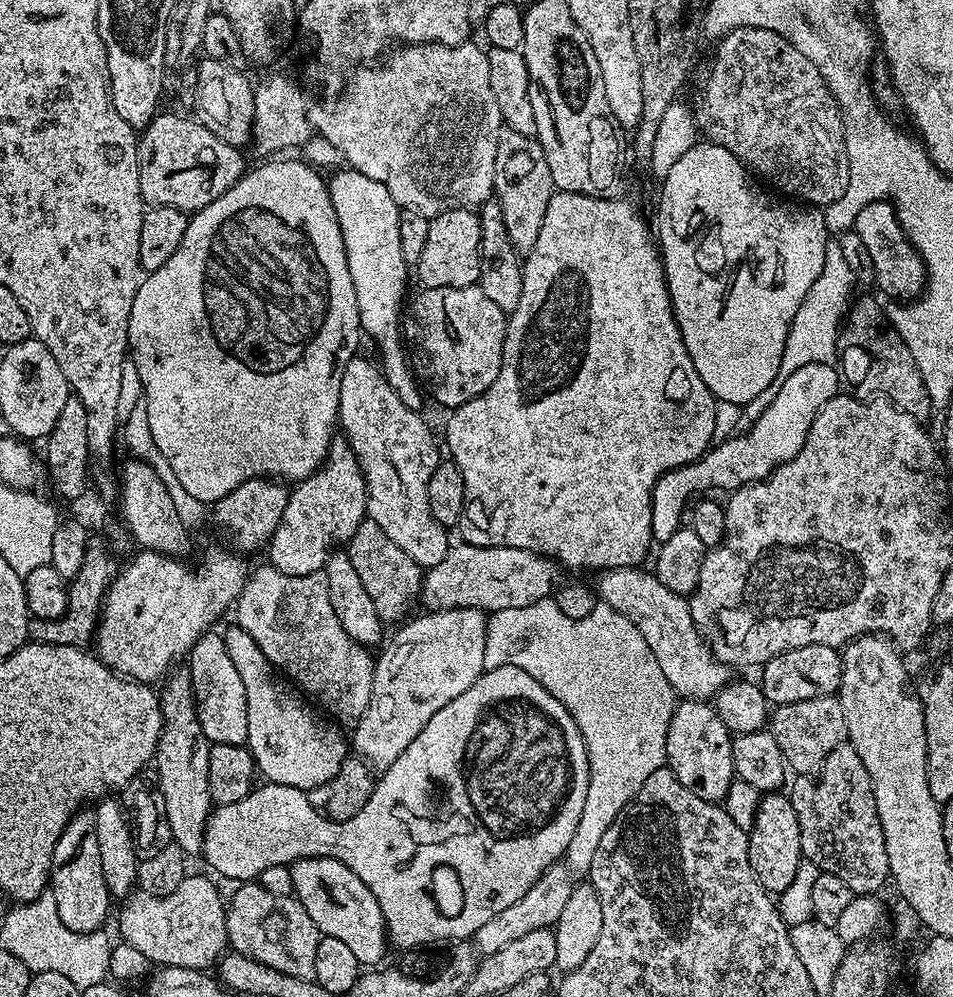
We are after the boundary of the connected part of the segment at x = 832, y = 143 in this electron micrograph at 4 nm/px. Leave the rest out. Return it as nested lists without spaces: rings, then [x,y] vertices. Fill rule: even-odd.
[[[733,28],[719,37],[717,44],[700,88],[700,101],[694,104],[699,135],[707,143],[726,146],[749,172],[765,185],[773,184],[778,191],[793,196],[793,201],[808,206],[838,203],[850,187],[844,123],[836,96],[829,92],[818,66],[774,30]]]

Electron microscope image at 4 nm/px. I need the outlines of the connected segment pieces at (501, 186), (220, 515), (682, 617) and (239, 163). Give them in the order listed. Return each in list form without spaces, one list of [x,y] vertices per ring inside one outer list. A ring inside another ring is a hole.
[[[501,131],[494,196],[500,201],[502,216],[506,218],[506,232],[510,234],[510,242],[514,242],[517,252],[527,254],[531,252],[534,242],[538,242],[538,233],[542,231],[542,222],[546,218],[546,206],[550,206],[550,198],[557,191],[550,174],[550,162],[539,139],[535,135]]]
[[[267,477],[248,479],[231,491],[226,497],[217,500],[212,506],[210,518],[224,534],[226,541],[235,551],[242,554],[258,548],[263,549],[274,534],[282,513],[286,511],[289,489],[283,483]]]
[[[640,566],[607,569],[601,575],[604,577],[598,587],[599,599],[626,614],[626,618],[638,626],[642,638],[646,638],[646,646],[650,646],[650,654],[654,654],[662,674],[666,674],[666,682],[670,682],[677,697],[711,701],[728,683],[729,665],[713,656],[711,647],[696,628],[687,599],[681,593],[662,586],[655,571],[643,572],[644,570]]]
[[[161,111],[139,137],[140,193],[148,206],[174,206],[193,213],[214,202],[246,171],[244,152],[222,142],[206,126],[184,114]]]

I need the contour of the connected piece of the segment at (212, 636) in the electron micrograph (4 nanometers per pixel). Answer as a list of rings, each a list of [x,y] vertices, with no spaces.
[[[209,630],[200,636],[186,657],[186,667],[192,676],[198,722],[208,741],[212,744],[247,745],[246,686],[242,686],[242,674],[238,674],[230,653],[226,651],[223,635]]]

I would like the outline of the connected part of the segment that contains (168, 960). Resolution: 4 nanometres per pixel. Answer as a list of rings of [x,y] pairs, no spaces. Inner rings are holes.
[[[188,874],[169,896],[140,892],[127,897],[120,908],[119,939],[146,954],[148,961],[156,966],[211,969],[211,964],[213,967],[229,947],[226,900],[216,889],[217,881],[212,880]]]

